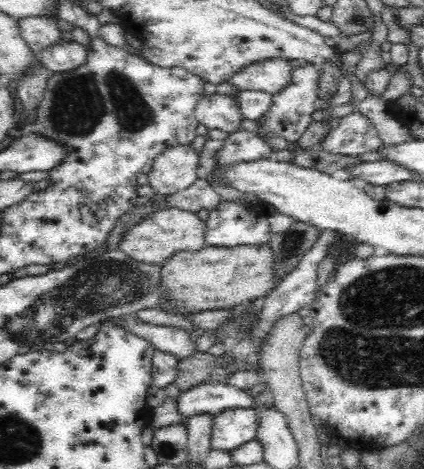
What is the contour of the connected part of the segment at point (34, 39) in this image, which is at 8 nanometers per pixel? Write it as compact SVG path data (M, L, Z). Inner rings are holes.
M28 16L17 20L17 24L23 42L36 55L40 55L43 49L62 40L57 18L52 18L52 16Z

